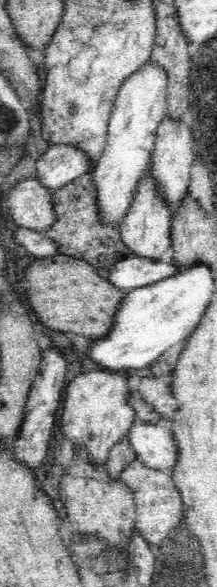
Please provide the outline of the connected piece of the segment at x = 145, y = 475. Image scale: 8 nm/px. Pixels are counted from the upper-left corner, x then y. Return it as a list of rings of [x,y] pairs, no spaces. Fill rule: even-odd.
[[[138,458],[130,461],[118,478],[128,483],[134,494],[136,505],[135,528],[141,532],[143,538],[151,544],[151,547],[156,549],[183,519],[185,506],[174,478],[172,478],[171,473],[161,472],[146,466]]]

